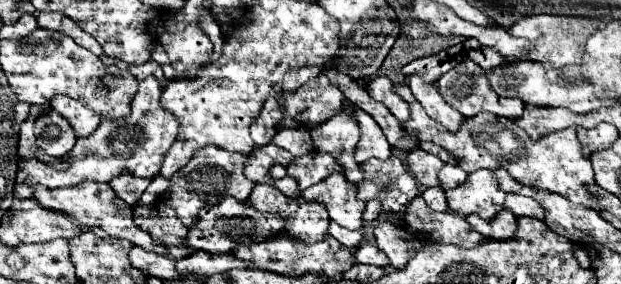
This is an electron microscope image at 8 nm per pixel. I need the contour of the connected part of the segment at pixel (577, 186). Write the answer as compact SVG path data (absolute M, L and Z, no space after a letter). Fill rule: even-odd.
M405 83L397 85L397 93L401 93L401 97L405 97L405 101L409 101L411 105L411 119L405 123L405 129L409 129L411 133L417 133L421 141L431 141L447 149L457 159L463 171L473 173L483 167L485 169L507 169L511 177L521 181L523 185L545 189L551 193L561 193L571 203L579 203L595 211L601 209L601 203L597 201L597 197L589 193L589 187L595 183L595 171L593 171L589 157L583 155L583 147L577 139L575 127L553 131L537 141L531 141L525 129L521 129L515 121L483 111L473 117L465 117L461 123L461 129L451 133L443 129L443 125L437 125L437 121L433 121L425 113L421 103L417 103L413 93L409 93L409 87Z

